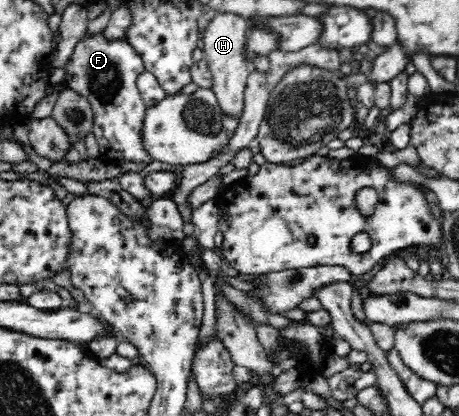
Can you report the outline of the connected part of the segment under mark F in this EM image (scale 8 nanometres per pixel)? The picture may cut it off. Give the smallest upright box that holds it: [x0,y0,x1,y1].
[62,32,153,165]

